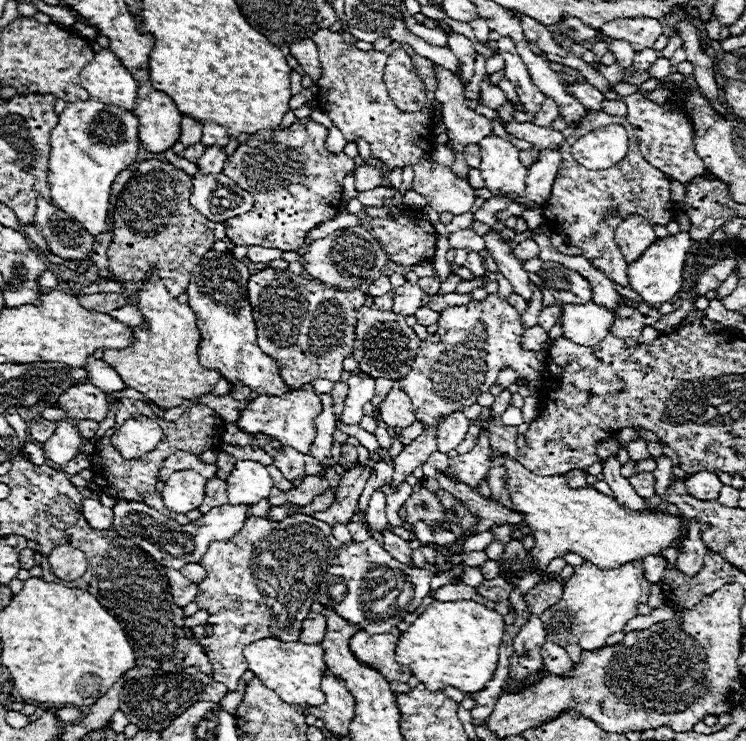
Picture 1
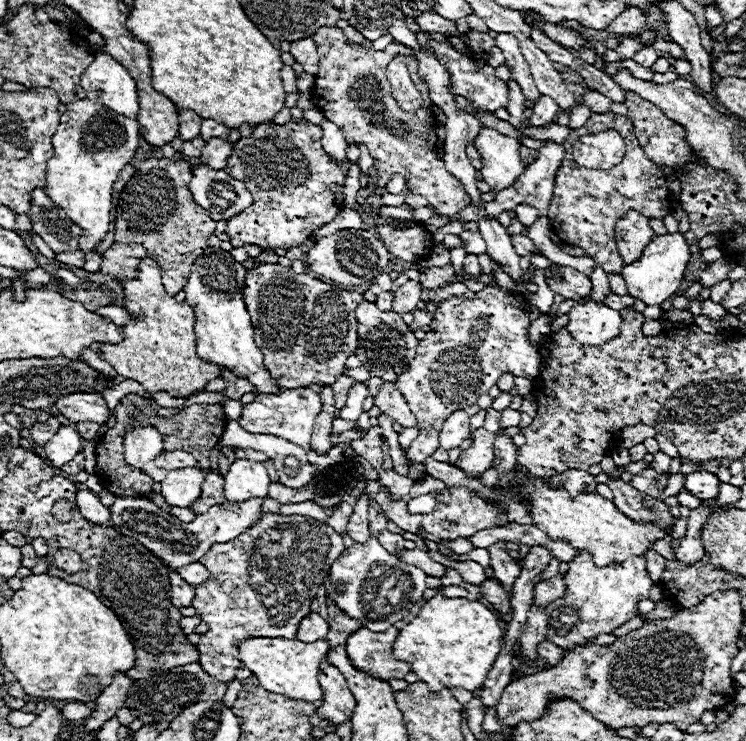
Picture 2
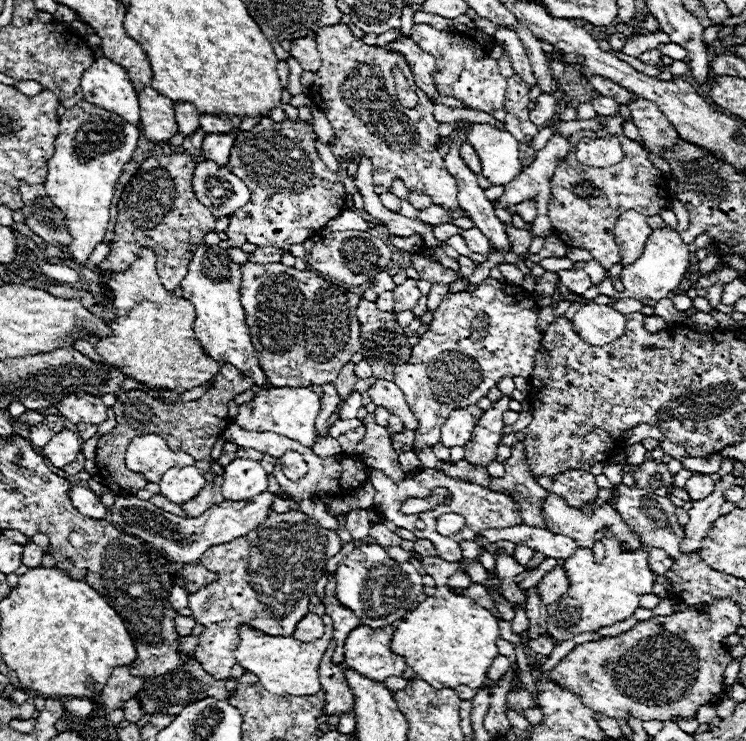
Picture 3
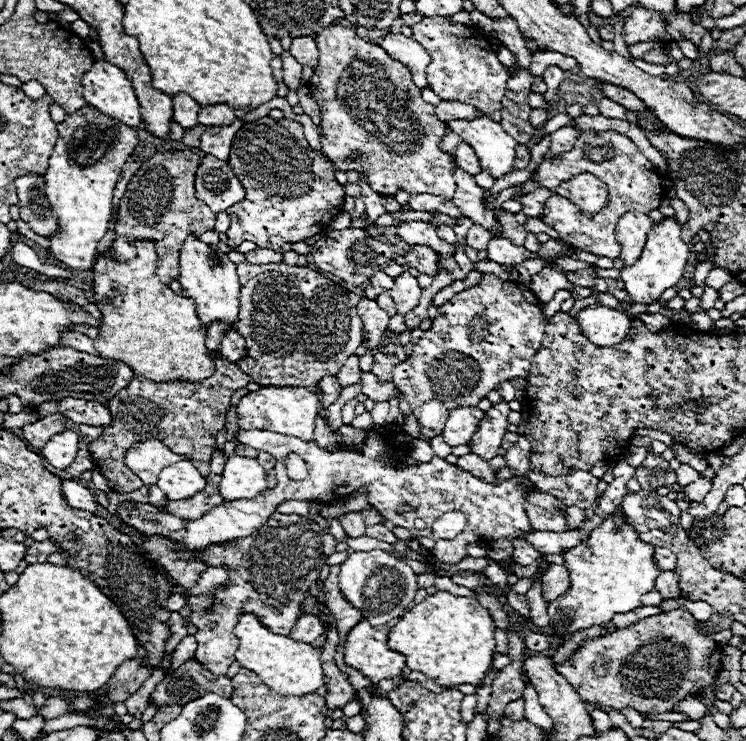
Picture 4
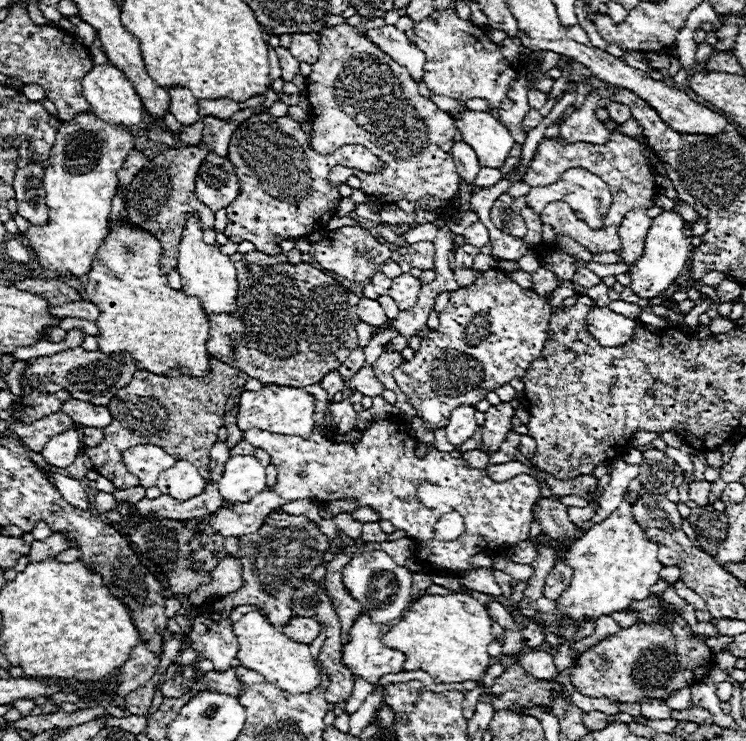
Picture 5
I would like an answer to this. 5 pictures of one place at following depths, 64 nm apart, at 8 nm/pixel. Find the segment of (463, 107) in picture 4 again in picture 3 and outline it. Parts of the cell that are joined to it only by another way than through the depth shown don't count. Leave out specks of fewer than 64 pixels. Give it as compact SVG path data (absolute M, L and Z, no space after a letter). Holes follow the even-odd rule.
M434 104L434 116L440 122L456 122L456 120L468 120L468 122L488 122L488 124L496 124L498 128L504 128L504 122L496 120L490 114L472 110L472 108L456 108L456 106L444 106L444 104Z

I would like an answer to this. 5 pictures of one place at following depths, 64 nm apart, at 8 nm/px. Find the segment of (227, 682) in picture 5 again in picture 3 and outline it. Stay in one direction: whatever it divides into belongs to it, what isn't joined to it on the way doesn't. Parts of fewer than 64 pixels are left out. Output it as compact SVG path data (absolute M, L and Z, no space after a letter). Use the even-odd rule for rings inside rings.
M190 658L184 666L178 666L172 672L158 676L154 680L154 684L146 692L140 694L140 702L142 702L144 712L150 712L150 714L156 714L156 712L162 712L162 714L180 714L180 710L184 706L188 706L188 704L192 704L196 700L208 698L208 696L226 700L230 696L230 692L226 690L226 680L212 680L210 674L204 672L204 668L194 658Z

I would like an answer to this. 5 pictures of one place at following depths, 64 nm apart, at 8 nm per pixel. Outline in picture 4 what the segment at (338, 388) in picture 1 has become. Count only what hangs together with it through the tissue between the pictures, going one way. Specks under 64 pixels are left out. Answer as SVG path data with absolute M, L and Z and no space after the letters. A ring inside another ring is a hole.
M352 354L346 364L342 366L342 370L338 372L338 380L344 386L350 386L350 384L356 384L356 380L360 378L360 358L356 354Z

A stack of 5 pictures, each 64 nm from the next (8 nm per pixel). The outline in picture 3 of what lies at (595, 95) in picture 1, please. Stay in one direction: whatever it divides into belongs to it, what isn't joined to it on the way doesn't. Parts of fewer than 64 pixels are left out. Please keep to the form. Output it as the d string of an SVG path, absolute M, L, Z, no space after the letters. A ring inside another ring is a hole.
M600 94L592 98L592 106L600 116L612 116L612 114L618 112L618 104L612 98L606 98L606 96L600 96Z

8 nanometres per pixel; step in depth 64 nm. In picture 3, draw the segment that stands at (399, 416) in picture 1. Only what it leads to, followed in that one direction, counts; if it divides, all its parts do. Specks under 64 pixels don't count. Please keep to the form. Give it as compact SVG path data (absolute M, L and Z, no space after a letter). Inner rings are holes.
M376 378L376 382L370 386L368 394L376 406L384 406L390 412L398 414L404 422L404 430L416 430L418 428L418 420L410 412L402 390L394 382L386 382L386 380Z

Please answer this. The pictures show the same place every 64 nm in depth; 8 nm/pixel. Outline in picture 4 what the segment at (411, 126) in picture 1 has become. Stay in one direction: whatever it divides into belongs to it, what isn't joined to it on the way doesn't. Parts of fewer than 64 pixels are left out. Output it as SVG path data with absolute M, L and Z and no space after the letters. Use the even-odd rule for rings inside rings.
M348 26L324 28L316 36L316 44L320 50L320 62L314 68L308 90L320 106L320 146L324 154L336 162L336 168L342 172L364 172L366 182L380 196L394 196L398 190L406 190L408 194L428 192L452 200L456 190L452 154L440 150L440 142L450 128L436 116L436 106L422 100L420 88L416 88L410 78L410 70L402 62L392 60L378 44L364 42ZM350 150L362 150L362 154L366 154L366 164L346 164L344 156L348 156Z

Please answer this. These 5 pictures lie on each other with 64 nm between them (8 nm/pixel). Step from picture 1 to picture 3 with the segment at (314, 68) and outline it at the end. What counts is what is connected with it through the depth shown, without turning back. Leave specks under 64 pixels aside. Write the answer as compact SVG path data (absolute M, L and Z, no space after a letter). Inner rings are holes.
M296 38L292 40L292 50L290 54L302 64L304 70L316 72L320 68L320 56L316 50L316 42L312 38Z

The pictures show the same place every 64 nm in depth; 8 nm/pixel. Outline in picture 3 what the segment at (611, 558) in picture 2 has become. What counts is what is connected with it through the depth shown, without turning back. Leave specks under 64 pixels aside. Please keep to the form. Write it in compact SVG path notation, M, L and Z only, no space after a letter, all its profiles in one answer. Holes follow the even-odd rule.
M550 494L546 500L544 500L544 510L542 510L546 522L548 522L548 530L554 532L554 534L568 534L572 536L578 546L584 546L584 548L594 548L594 556L596 560L602 560L604 558L604 546L600 542L594 540L594 532L596 530L602 530L602 528L608 528L608 536L616 536L620 542L624 542L624 546L628 548L640 548L640 540L638 540L638 534L630 530L630 526L620 518L620 514L608 506L606 502L604 504L596 504L596 502L588 502L584 508L572 508L568 506L560 496L556 494Z

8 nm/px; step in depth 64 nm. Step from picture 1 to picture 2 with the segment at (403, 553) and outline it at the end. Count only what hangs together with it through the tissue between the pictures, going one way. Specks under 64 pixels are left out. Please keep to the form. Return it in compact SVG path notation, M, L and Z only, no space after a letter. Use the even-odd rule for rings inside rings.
M382 530L382 532L378 532L376 538L378 538L380 546L392 554L396 554L398 550L404 550L404 538L400 534L394 534L390 530Z

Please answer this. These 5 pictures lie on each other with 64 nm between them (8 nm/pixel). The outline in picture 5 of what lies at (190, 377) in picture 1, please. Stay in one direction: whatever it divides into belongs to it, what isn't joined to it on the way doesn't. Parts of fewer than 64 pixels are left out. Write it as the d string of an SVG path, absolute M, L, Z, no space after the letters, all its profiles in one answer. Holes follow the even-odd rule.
M118 218L116 224L112 224L112 232L104 238L104 244L100 244L96 260L92 262L92 272L88 272L86 282L86 298L100 306L100 318L96 320L98 348L102 352L126 350L134 356L136 364L142 370L154 374L166 374L170 368L180 368L186 374L204 376L210 372L210 354L206 352L210 320L202 308L202 302L196 296L188 296L182 290L170 288L168 278L160 270L160 258L162 246L154 234L132 226L124 218Z

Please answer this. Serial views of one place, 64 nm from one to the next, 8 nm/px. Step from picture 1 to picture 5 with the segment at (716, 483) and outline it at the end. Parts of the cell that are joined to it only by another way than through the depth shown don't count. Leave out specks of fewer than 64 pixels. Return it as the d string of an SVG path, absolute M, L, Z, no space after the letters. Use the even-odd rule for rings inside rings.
M702 480L702 482L692 482L692 484L690 484L690 500L692 500L694 504L700 504L700 506L708 504L710 486L712 486L712 484L706 482L706 480Z

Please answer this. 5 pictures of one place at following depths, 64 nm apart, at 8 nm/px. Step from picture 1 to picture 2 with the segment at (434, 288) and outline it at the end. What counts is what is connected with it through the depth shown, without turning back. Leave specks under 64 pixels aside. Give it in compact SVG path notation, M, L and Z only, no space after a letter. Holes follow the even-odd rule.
M448 264L448 266L442 266L442 268L436 268L436 266L426 266L424 272L420 274L420 284L428 290L434 290L438 286L444 286L446 282L450 282L452 278L456 276L454 268Z

